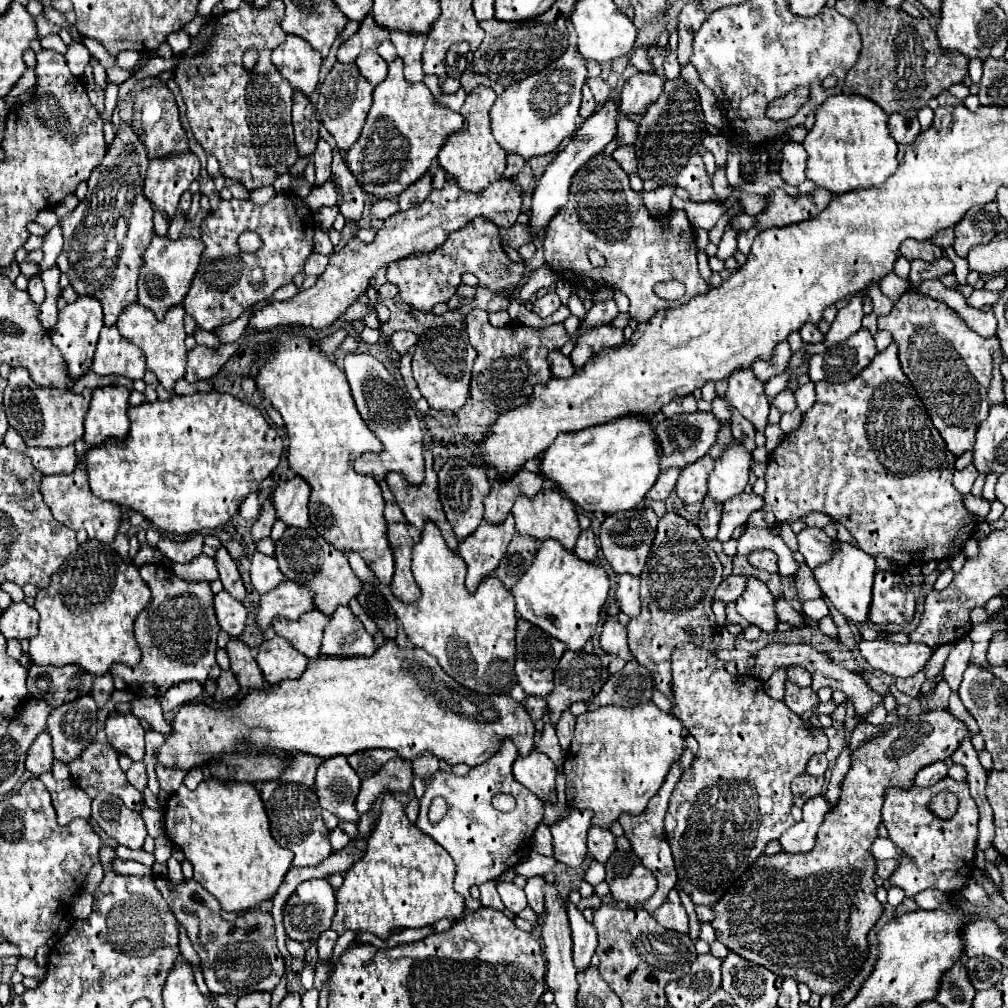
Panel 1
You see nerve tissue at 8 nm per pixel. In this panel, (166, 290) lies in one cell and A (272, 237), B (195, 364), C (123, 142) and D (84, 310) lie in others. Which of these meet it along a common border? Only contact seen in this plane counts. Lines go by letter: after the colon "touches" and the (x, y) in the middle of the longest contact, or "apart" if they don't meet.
A: touches (196, 269)
B: apart
C: touches (139, 266)
D: apart

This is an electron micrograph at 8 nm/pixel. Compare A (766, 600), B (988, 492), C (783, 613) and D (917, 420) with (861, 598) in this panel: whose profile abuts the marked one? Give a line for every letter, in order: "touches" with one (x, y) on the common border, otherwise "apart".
A: apart
B: apart
C: apart
D: touches (866, 552)

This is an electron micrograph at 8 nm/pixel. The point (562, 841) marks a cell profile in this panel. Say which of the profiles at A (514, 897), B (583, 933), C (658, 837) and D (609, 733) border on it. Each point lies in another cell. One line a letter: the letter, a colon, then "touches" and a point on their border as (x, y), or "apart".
A: apart
B: apart
C: apart
D: touches (584, 809)

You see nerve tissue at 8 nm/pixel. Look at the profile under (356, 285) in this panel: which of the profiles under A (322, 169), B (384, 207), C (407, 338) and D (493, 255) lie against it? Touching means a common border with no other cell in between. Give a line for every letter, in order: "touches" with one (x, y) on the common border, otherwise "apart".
A: apart
B: touches (392, 215)
C: apart
D: touches (446, 238)

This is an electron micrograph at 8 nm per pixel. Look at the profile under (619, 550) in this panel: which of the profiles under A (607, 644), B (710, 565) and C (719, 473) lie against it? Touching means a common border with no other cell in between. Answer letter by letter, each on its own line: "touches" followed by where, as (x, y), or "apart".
A: apart
B: touches (650, 548)
C: apart

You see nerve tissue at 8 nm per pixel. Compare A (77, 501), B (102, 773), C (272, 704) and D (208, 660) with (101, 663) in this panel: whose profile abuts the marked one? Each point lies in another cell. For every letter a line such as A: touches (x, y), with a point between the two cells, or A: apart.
A: touches (100, 541)
B: apart
C: apart
D: touches (133, 628)

